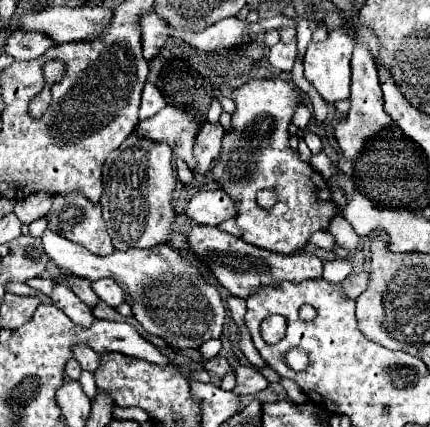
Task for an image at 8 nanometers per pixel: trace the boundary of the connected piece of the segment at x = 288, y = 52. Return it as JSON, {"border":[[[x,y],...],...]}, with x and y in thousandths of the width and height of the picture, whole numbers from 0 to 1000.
{"border":[[[686,96],[663,105],[663,101],[644,101],[630,110],[630,124],[626,124],[626,148],[663,171],[677,166],[681,148],[686,148],[686,133],[691,133],[691,110],[686,110]]]}

